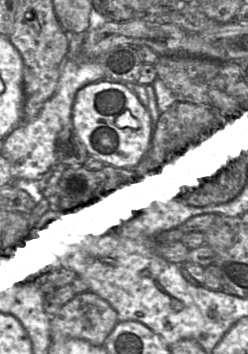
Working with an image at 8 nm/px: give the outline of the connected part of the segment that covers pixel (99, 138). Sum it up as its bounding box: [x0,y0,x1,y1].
[72,80,153,175]

